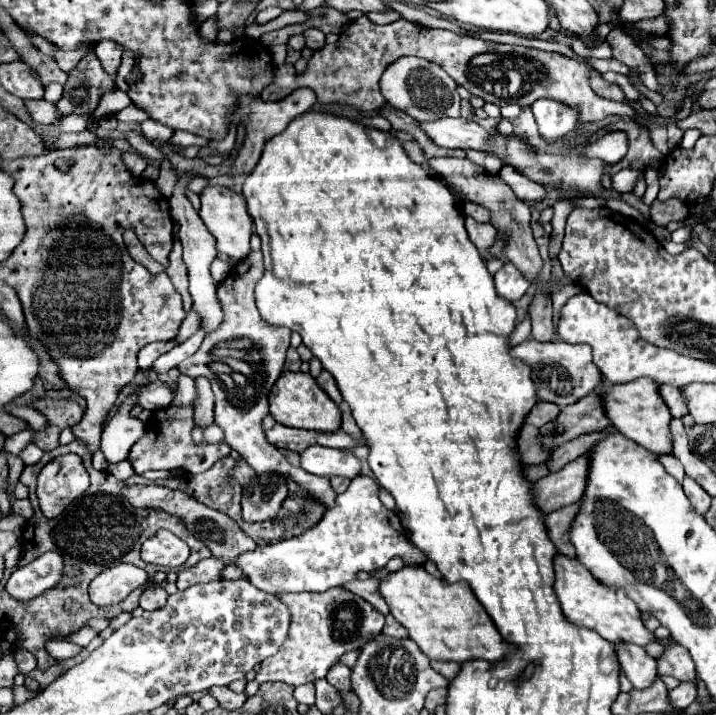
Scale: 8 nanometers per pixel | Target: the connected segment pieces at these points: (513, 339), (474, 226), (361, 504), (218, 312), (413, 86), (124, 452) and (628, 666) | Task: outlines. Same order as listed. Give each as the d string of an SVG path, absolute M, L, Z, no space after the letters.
M525 317L525 321L519 323L517 329L509 335L509 345L521 343L521 341L525 341L525 339L529 339L529 337L531 337L531 323L529 323L529 317Z
M465 215L465 227L467 227L467 233L469 233L469 239L475 243L475 247L481 251L481 255L483 257L487 257L485 255L485 249L493 243L493 239L495 239L495 227L491 227L491 225L487 225L487 223L477 223L477 221L473 221L469 215Z
M367 475L351 481L337 505L329 509L313 527L291 539L257 547L233 559L249 581L267 593L321 593L357 579L359 571L379 571L391 557L403 557L403 563L425 563L427 557L407 539L401 519L379 501L379 485Z
M177 185L173 189L173 195L169 199L171 217L181 225L179 239L181 239L181 245L183 245L183 263L187 265L187 273L189 273L189 293L191 293L191 299L193 299L193 311L201 319L199 327L205 333L213 333L223 323L223 307L221 307L221 301L217 299L217 283L213 281L211 271L209 271L213 259L217 257L217 247L215 247L213 235L209 233L205 223L201 223L199 213L193 209L193 205L189 203L189 199L183 193L185 193L185 185Z
M399 57L391 67L385 69L381 77L381 93L387 103L399 111L405 111L419 123L433 121L441 117L459 117L461 97L457 93L455 81L435 63L419 57Z
M119 411L101 435L101 451L109 463L127 459L131 447L145 435L145 423L129 417L129 411Z
M619 643L615 645L615 651L623 673L635 689L645 689L653 683L657 677L657 663L645 653L643 647L637 647L633 643Z

